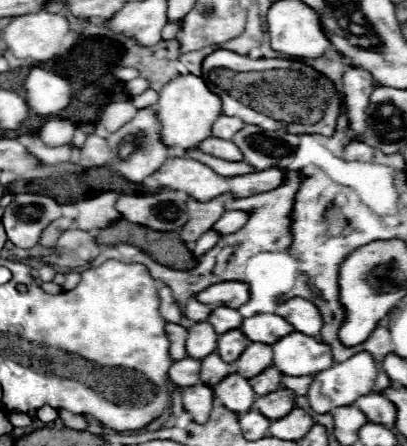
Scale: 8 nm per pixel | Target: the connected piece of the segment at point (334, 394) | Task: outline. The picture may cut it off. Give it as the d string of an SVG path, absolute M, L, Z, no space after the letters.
M359 352L345 362L335 362L329 370L319 372L313 378L313 384L309 388L309 404L317 414L327 414L339 406L351 406L357 398L373 392L375 378L377 378L377 368L373 356L369 352Z

